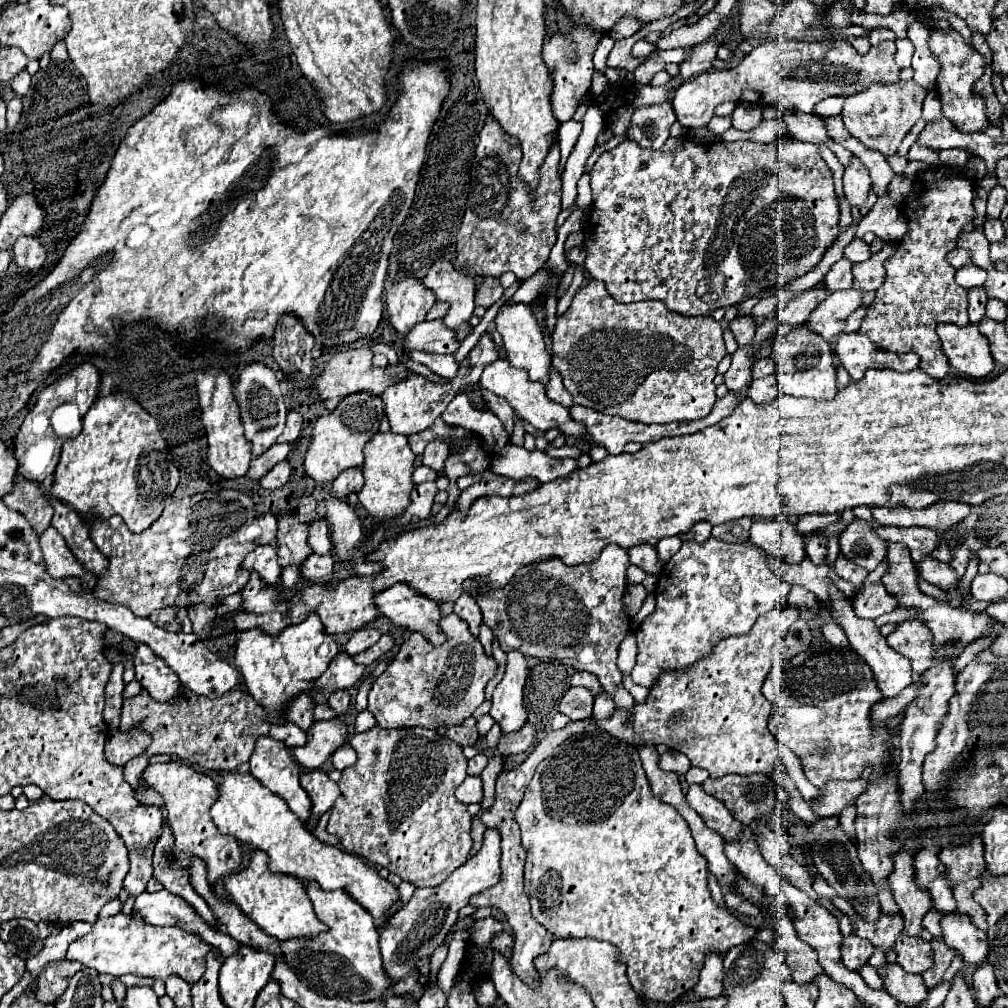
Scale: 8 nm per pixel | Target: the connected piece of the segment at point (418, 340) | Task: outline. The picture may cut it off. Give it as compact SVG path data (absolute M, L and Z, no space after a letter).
M442 320L420 322L416 324L406 340L406 350L424 350L424 352L438 352L438 354L454 354L460 348L460 340L456 338L454 330L448 330Z

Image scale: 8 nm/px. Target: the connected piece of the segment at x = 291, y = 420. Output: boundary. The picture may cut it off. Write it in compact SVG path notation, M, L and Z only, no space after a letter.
M290 412L286 428L280 434L278 442L296 442L298 436L300 436L300 432L302 432L302 416L298 412Z

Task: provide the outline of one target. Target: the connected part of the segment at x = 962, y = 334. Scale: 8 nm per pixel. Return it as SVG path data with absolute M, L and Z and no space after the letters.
M938 324L936 328L944 354L950 360L950 366L970 378L988 378L996 368L990 354L988 340L980 334L978 326L956 326L956 324Z

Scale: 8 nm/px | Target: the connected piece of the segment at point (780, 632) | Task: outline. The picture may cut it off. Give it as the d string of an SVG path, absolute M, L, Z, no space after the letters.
M792 606L782 610L770 610L756 620L752 630L742 636L732 636L720 640L716 650L708 658L702 658L692 670L670 670L656 680L656 686L650 686L650 694L644 702L636 702L634 710L628 712L624 708L616 708L612 718L596 722L598 728L606 730L614 738L620 738L632 746L656 746L664 744L670 750L678 750L688 756L690 764L696 768L704 768L710 772L710 778L720 778L726 774L774 774L776 764L780 762L780 752L776 748L776 738L768 730L770 718L770 702L762 696L760 688L772 668L772 646L782 640L792 626L800 618L800 612Z

